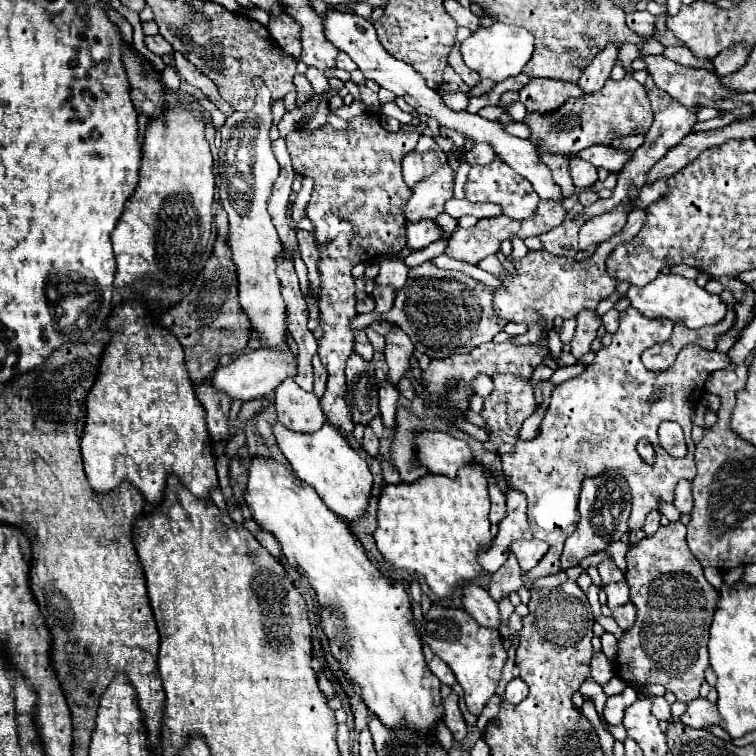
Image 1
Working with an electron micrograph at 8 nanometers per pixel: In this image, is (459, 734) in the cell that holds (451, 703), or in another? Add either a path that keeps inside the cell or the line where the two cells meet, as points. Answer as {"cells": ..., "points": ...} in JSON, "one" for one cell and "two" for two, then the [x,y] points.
{"cells":"one","points":[[462,733]]}

